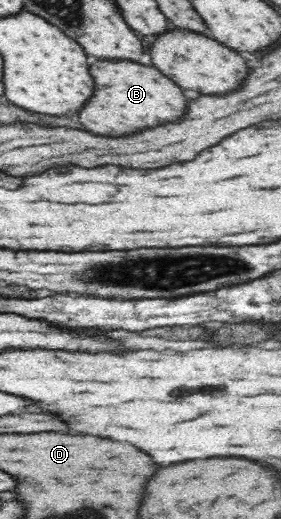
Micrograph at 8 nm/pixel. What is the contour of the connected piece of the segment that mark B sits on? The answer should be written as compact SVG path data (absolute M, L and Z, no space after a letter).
M97 58L90 64L93 77L91 98L75 112L85 130L103 136L123 136L141 128L175 122L185 112L187 100L181 87L159 69L133 60L104 60Z

